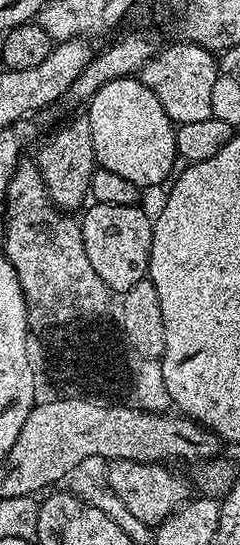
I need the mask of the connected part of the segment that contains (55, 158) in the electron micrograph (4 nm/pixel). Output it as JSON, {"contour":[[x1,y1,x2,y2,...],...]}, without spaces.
{"contour":[[80,115,73,121,66,122,57,133,50,134,48,142,41,147,40,154,34,157,34,161,40,167,40,174,52,204,61,211,76,211,72,210,76,208,79,210,89,200,90,179,98,167,87,116]]}

